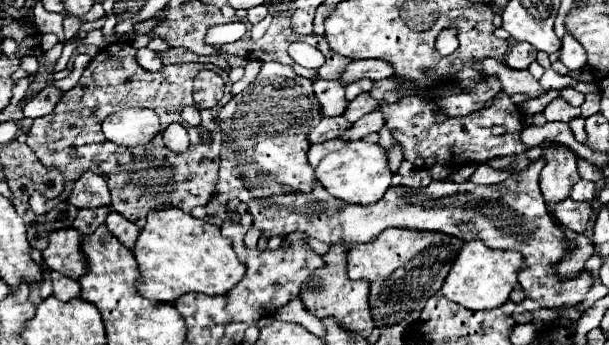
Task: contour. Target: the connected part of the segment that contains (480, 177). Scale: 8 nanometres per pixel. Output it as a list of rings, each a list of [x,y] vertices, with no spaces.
[[[479,165],[475,169],[475,173],[471,175],[471,181],[473,183],[503,183],[511,173],[513,173],[513,167],[497,171],[497,169],[489,167],[489,165]]]

